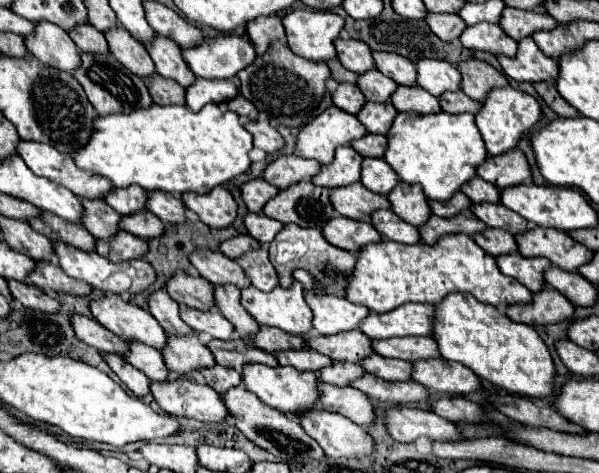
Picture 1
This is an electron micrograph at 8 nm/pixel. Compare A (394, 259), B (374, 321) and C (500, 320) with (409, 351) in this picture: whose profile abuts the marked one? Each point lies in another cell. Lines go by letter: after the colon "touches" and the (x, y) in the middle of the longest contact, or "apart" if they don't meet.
A: apart
B: touches (402, 336)
C: touches (437, 346)

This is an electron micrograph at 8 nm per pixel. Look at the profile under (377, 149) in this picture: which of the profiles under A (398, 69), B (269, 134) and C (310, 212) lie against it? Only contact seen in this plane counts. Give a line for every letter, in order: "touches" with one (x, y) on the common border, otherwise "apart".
A: apart
B: apart
C: apart

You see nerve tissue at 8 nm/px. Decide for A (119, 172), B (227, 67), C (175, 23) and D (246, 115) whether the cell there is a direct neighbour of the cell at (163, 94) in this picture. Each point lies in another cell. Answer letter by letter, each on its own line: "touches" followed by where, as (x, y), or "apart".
A: touches (170, 104)
B: apart
C: apart
D: apart

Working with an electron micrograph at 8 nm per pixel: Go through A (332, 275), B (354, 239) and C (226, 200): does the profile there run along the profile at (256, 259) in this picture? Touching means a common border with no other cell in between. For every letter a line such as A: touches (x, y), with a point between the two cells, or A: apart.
A: touches (273, 265)
B: apart
C: apart

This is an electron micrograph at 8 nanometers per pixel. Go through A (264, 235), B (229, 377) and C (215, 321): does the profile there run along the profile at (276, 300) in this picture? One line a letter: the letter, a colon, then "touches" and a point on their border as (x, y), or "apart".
A: apart
B: apart
C: apart

